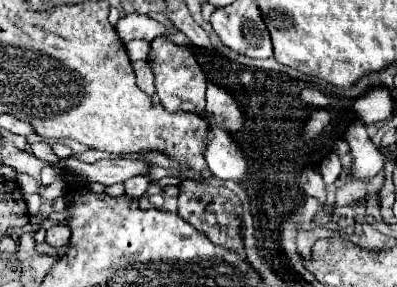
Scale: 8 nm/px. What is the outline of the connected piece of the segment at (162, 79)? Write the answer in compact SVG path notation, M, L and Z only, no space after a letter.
M157 36L151 42L151 52L149 52L147 62L155 74L155 88L157 88L159 100L169 112L181 112L181 110L203 112L207 80L205 80L201 66L195 60L195 56L185 46L175 46L167 38Z

